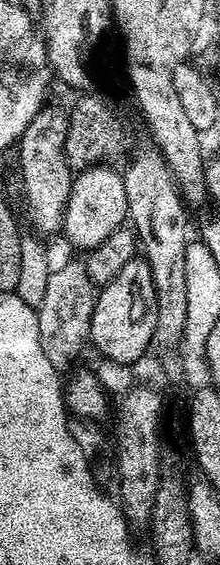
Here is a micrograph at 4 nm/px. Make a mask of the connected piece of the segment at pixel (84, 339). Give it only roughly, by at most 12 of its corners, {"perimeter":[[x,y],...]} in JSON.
{"perimeter":[[84,260],[47,279],[36,308],[57,370],[90,344],[98,286]]}

